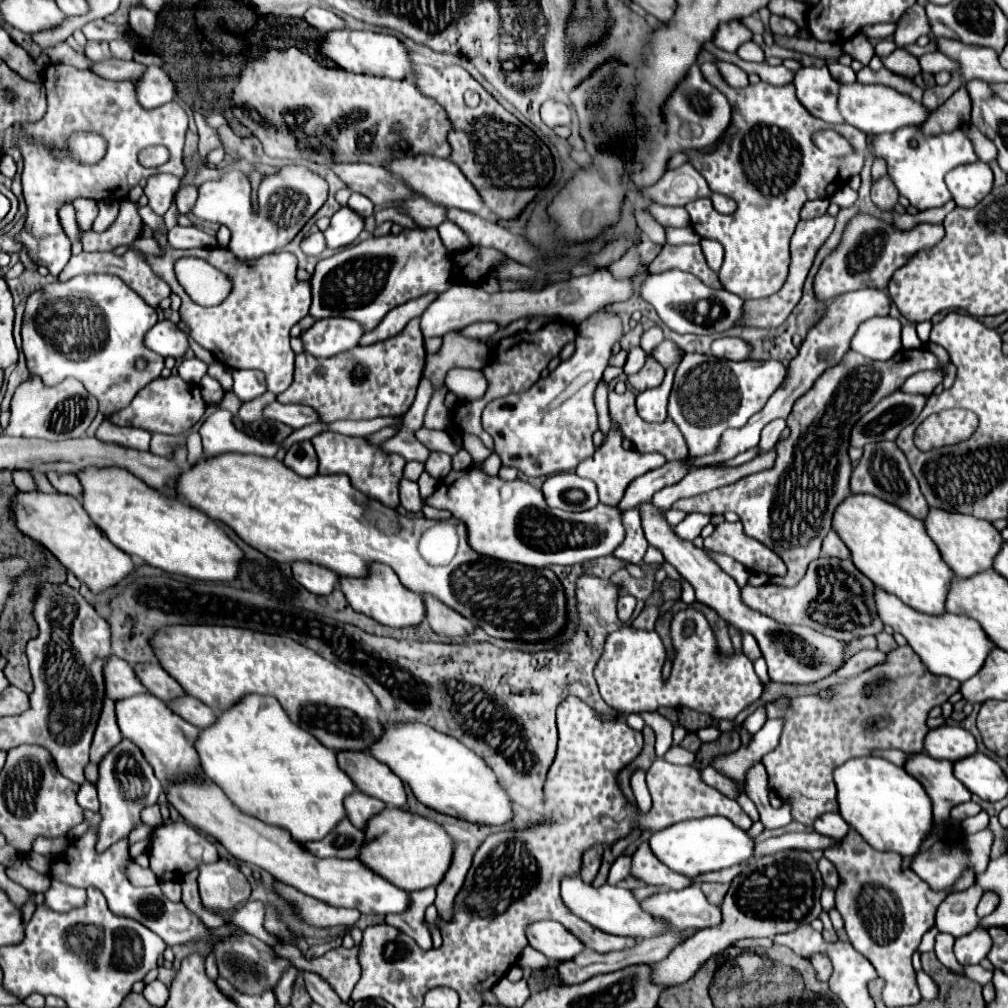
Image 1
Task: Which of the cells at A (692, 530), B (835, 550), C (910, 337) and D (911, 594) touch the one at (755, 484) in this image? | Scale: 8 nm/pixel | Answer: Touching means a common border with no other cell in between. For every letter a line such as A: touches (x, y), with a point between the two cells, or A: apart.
A: touches (700, 512)
B: touches (823, 539)
C: touches (912, 348)
D: touches (835, 510)

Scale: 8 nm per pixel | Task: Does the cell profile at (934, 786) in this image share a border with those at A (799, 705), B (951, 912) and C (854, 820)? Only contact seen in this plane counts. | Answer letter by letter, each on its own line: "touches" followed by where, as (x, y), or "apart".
A: touches (916, 753)
B: apart
C: touches (924, 789)

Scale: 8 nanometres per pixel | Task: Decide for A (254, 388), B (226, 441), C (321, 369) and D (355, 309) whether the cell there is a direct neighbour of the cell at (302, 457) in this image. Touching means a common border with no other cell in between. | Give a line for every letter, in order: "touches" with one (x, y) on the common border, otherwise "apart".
A: apart
B: touches (298, 441)
C: apart
D: apart

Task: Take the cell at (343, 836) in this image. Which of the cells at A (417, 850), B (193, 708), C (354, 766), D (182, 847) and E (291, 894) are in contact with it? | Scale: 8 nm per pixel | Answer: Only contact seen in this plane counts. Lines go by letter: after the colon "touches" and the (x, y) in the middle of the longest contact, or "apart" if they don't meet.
A: touches (365, 844)
B: apart
C: apart
D: apart
E: apart

